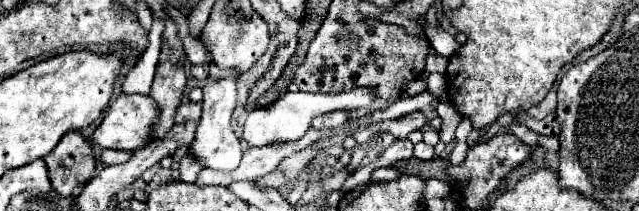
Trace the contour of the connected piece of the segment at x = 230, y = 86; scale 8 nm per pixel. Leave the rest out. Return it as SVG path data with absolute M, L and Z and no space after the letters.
M238 73L226 79L208 79L204 85L204 109L196 129L196 137L190 143L188 155L194 157L200 165L218 169L218 171L234 171L242 159L242 145L232 131L230 115L236 105L236 77Z

